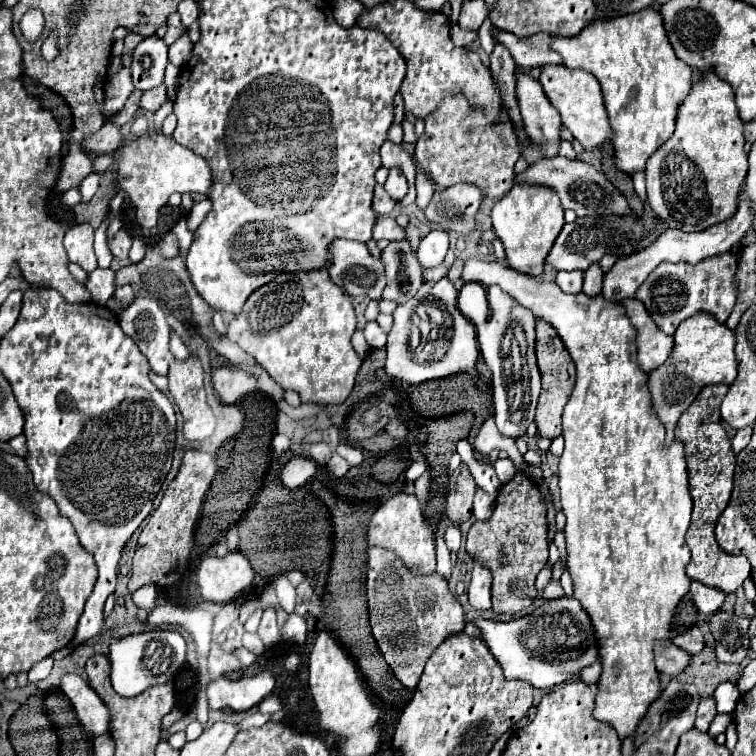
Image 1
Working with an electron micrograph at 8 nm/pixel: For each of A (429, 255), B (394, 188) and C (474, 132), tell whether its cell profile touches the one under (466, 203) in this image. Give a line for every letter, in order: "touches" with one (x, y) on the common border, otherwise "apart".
A: touches (442, 228)
B: apart
C: touches (456, 183)

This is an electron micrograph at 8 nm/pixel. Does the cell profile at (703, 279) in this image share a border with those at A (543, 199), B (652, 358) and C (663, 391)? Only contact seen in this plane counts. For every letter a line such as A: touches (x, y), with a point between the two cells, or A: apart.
A: apart
B: touches (652, 318)
C: touches (696, 314)

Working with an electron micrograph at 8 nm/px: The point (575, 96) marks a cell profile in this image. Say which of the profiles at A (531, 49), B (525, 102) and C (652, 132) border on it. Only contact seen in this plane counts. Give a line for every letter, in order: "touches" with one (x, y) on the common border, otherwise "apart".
A: touches (552, 63)
B: touches (550, 102)
C: touches (601, 92)

